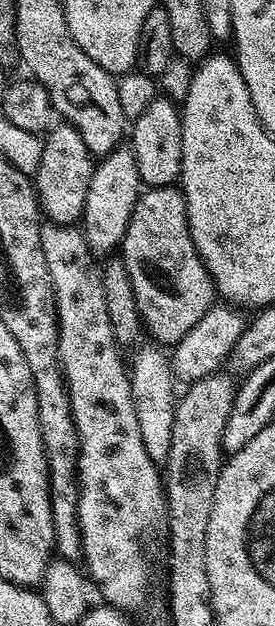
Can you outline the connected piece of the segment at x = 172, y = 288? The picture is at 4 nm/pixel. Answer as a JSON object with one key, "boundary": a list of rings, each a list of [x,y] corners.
{"boundary":[[[176,185],[148,187],[138,198],[119,247],[144,329],[158,344],[176,344],[215,305],[213,278],[191,240],[185,194]]]}

